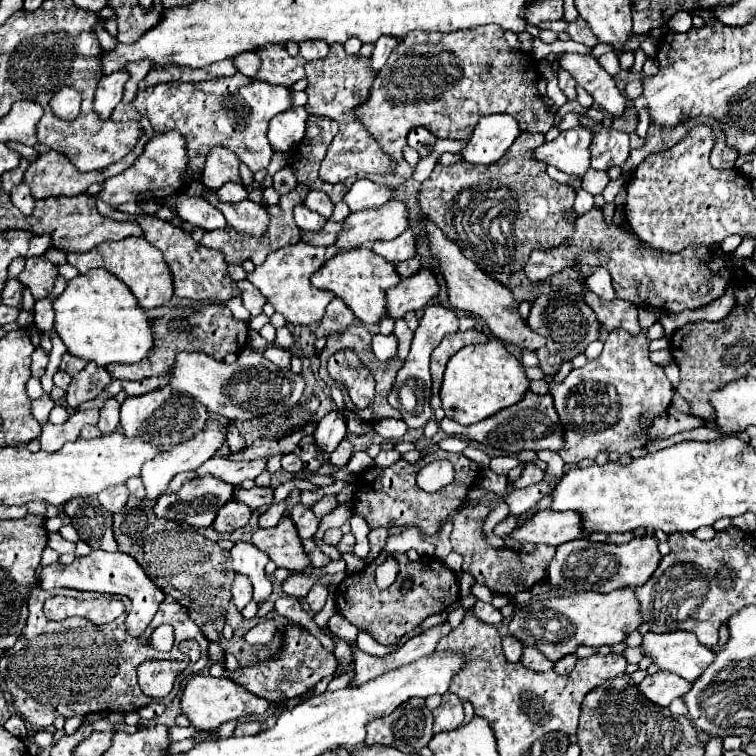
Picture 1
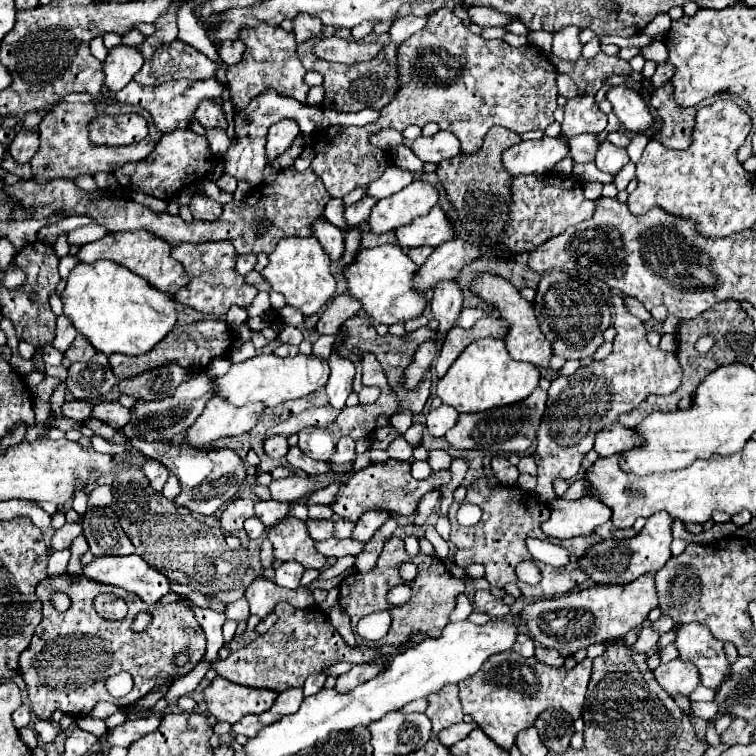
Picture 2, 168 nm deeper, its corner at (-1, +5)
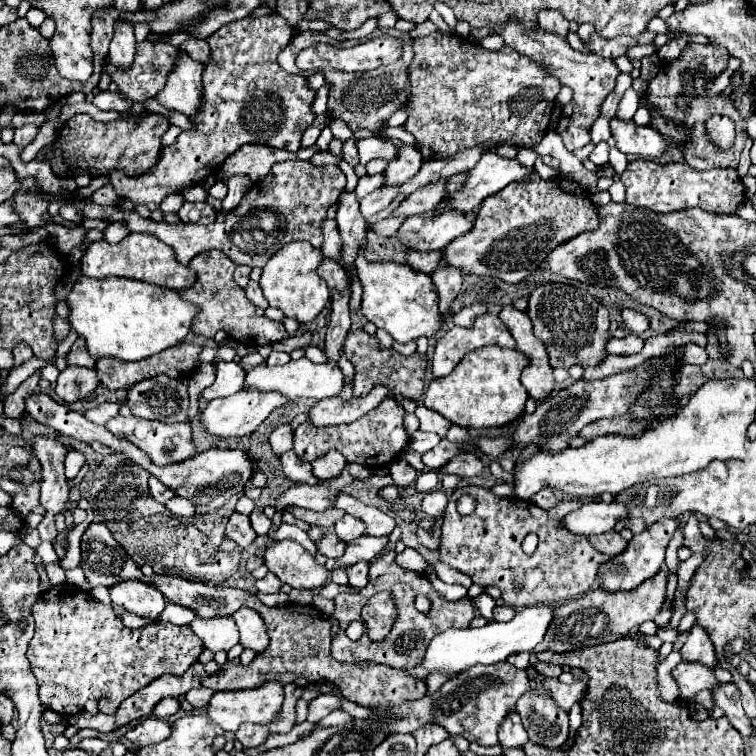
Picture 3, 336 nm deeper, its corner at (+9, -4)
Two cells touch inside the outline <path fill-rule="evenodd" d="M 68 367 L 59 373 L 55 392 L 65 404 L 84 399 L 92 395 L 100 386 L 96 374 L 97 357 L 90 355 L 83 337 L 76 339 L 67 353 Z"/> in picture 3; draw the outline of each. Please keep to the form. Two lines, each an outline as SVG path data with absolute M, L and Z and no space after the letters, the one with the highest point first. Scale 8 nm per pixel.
M78 336L70 352L67 353L67 361L69 365L87 367L88 369L95 370L97 357L90 355L85 340L83 337Z
M69 364L59 373L55 383L55 392L65 404L89 397L101 384L96 370Z

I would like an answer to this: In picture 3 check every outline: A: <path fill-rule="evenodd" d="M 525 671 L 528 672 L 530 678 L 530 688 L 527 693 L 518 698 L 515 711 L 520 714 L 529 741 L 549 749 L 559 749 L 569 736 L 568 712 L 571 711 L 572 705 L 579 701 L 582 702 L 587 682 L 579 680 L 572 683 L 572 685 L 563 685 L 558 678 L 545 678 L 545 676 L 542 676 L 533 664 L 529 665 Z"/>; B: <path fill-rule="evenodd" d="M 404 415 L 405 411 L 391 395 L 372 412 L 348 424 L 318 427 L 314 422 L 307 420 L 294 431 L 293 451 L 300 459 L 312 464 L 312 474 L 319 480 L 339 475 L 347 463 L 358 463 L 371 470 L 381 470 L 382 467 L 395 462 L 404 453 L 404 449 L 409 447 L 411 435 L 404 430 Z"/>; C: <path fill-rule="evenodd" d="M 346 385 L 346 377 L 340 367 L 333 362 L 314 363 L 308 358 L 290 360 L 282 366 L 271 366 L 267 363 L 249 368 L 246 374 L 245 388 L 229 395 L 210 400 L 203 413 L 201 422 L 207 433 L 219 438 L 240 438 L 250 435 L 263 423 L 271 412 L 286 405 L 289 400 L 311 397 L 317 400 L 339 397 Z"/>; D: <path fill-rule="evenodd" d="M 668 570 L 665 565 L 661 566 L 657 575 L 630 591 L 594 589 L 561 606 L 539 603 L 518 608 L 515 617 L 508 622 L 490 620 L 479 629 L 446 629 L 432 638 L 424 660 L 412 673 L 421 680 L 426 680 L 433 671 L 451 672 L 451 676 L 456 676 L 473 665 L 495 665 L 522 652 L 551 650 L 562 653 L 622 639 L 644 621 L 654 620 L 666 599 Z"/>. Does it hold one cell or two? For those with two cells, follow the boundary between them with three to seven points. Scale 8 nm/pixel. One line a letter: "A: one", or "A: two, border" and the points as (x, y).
A: two, border (545, 678), (542, 681), (544, 687), (550, 693), (553, 700), (567, 712)
B: two, border (347, 462), (335, 449), (331, 449), (318, 456), (311, 463)
C: two, border (245, 388), (254, 386), (263, 391), (276, 390), (288, 400)
D: two, border (558, 605), (553, 612), (553, 619), (543, 639), (535, 648), (536, 650)

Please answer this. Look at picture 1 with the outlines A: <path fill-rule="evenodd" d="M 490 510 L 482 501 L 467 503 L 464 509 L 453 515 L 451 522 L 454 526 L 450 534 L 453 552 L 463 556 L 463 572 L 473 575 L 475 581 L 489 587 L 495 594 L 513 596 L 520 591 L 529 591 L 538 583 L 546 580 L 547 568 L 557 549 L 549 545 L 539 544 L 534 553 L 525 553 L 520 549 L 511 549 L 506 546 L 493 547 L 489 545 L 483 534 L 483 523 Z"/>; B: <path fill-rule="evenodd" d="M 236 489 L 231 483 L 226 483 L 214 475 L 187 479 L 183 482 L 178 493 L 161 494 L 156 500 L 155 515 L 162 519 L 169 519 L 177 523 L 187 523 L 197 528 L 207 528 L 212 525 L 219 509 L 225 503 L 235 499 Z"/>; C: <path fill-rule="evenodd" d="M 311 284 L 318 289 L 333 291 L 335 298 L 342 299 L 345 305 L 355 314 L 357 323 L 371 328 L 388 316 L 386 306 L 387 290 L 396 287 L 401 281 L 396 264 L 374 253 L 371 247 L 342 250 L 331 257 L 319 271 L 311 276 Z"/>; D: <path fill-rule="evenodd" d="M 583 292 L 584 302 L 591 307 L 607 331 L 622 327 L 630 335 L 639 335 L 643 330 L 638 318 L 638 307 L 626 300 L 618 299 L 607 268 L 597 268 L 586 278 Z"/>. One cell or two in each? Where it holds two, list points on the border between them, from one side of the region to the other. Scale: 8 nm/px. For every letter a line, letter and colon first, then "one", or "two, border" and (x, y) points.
A: one
B: one
C: one
D: two, border (585, 288), (587, 287), (604, 300), (617, 299)

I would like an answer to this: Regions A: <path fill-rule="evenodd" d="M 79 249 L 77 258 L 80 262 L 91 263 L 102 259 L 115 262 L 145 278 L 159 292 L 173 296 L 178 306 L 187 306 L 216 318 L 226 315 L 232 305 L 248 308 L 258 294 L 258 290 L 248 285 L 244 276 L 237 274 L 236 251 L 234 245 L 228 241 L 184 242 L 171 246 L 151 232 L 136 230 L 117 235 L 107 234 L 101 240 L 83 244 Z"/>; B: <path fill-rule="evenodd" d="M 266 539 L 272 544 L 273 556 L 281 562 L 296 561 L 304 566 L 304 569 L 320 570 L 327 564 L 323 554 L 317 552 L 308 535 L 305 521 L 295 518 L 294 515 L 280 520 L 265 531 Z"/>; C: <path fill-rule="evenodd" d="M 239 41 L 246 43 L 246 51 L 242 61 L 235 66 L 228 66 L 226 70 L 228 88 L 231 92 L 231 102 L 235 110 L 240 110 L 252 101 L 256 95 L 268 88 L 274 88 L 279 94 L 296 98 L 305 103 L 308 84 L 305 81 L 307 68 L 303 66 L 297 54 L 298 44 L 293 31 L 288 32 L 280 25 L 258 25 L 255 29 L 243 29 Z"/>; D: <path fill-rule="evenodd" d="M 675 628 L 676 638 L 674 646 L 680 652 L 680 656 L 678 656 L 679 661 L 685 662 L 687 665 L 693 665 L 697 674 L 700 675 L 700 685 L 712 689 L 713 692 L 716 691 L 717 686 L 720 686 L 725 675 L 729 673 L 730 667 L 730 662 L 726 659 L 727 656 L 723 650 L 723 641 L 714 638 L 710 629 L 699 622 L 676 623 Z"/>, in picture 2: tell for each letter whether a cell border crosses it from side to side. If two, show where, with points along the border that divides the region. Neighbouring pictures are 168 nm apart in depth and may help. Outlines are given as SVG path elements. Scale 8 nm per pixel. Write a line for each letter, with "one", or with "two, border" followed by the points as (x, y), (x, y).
A: two, border (171, 246), (169, 253), (181, 264), (190, 280), (173, 296)
B: one
C: one
D: one

